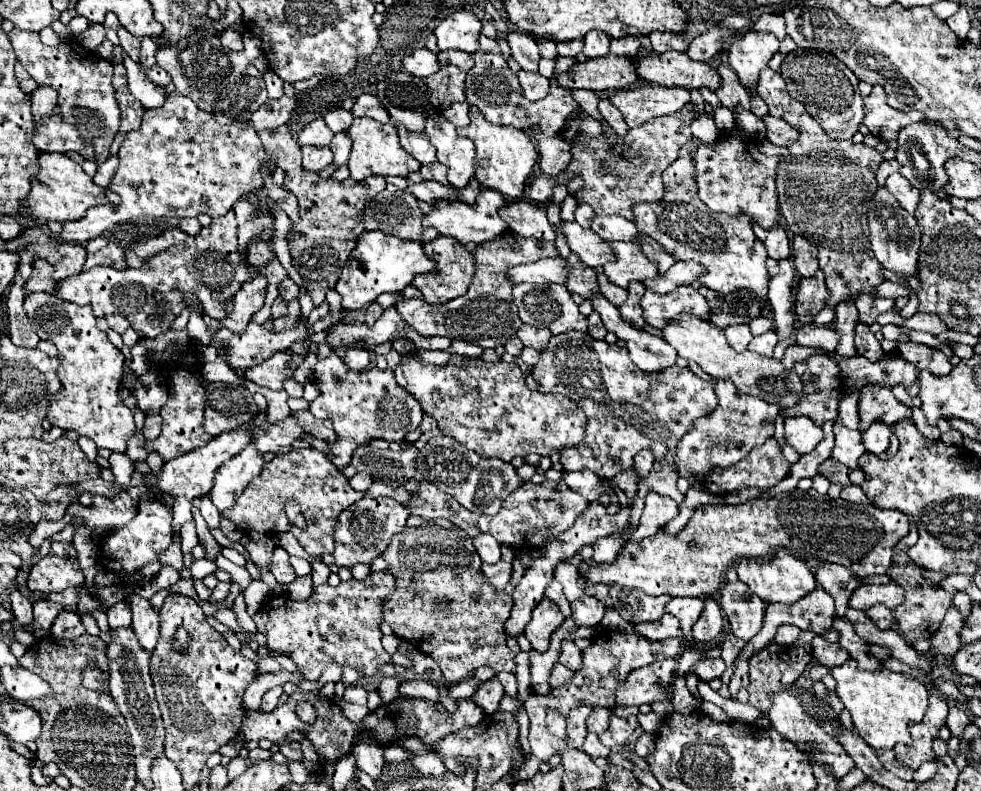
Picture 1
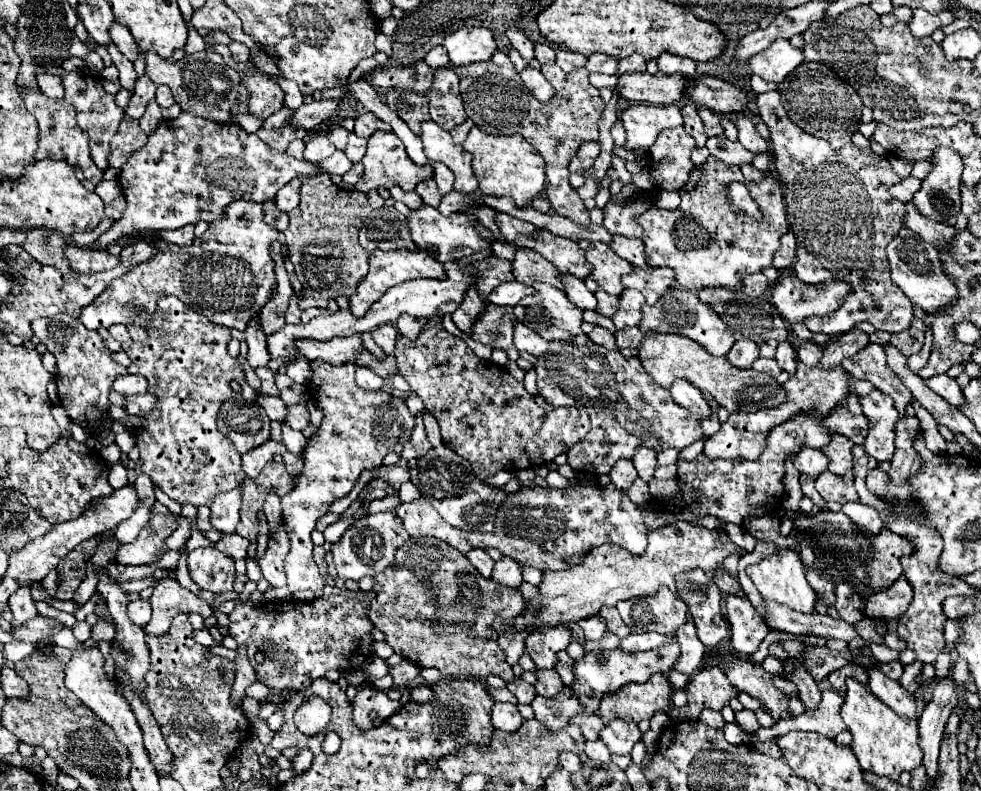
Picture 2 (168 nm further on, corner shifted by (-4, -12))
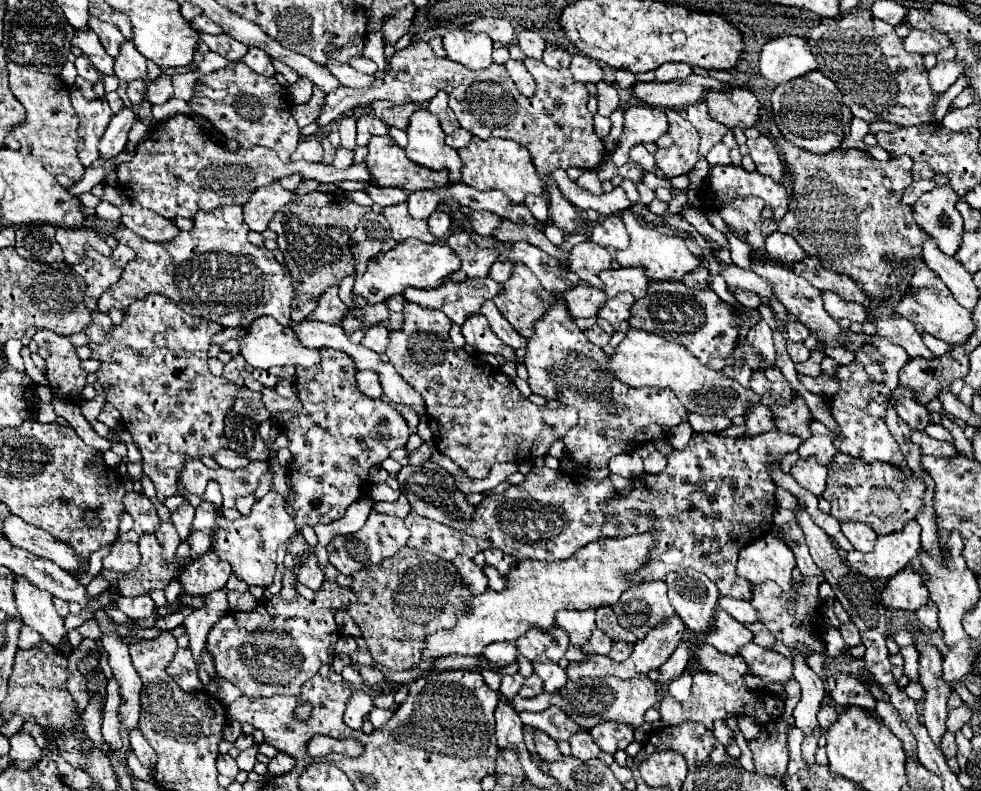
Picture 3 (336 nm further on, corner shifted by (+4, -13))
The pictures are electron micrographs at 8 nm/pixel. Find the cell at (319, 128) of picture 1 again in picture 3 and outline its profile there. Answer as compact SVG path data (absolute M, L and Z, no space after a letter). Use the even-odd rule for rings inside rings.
M302 139L300 143L298 143L298 149L292 153L292 157L290 157L292 161L312 161L312 163L316 163L316 161L320 161L322 159L322 145L320 145L320 141L318 139Z

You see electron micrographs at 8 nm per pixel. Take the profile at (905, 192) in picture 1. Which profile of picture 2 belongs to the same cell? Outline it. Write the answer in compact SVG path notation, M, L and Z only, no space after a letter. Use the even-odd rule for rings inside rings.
M904 202L904 208L906 208L904 224L912 232L922 236L934 248L944 248L946 244L950 244L950 240L956 234L956 230L952 226L944 226L942 222L936 222L934 218L926 218L924 214L920 214L920 210L916 210L916 206L912 202Z

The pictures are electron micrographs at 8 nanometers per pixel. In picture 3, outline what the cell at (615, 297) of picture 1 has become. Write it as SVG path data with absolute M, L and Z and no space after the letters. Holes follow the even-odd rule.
M572 287L564 293L564 299L572 317L592 317L606 303L604 293L594 287Z

